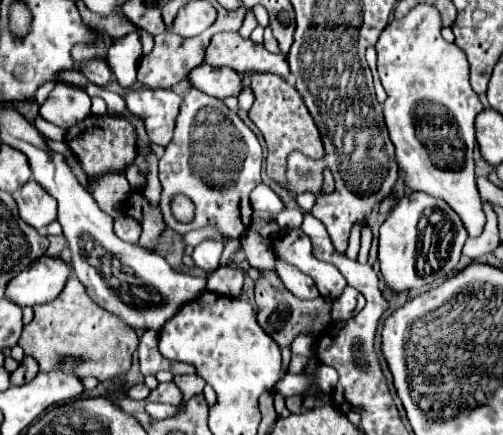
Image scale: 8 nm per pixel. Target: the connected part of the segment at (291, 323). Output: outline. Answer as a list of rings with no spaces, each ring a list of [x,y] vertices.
[[[261,270],[265,278],[255,284],[255,302],[257,302],[257,322],[261,328],[279,344],[279,348],[289,346],[299,334],[311,336],[313,332],[325,330],[331,324],[331,300],[315,298],[315,300],[299,300],[283,286],[277,274],[272,270]]]

